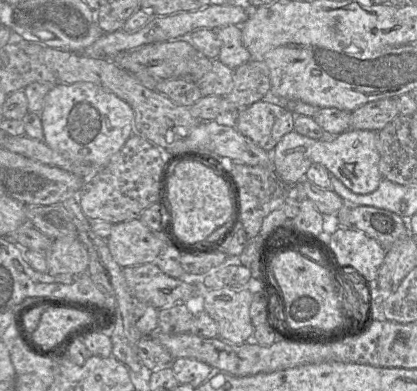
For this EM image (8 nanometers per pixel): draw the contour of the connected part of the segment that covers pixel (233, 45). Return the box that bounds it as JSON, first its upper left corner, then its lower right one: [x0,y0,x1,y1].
[214,25,251,69]

